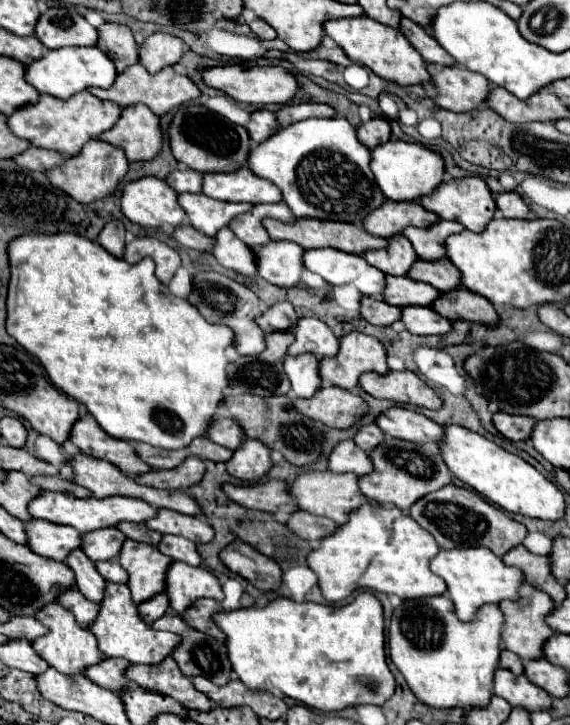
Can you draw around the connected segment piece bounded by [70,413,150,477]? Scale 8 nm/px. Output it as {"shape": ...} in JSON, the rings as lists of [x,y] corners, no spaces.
{"shape":[[[90,413],[82,415],[72,431],[70,431],[70,441],[84,453],[90,455],[94,459],[104,459],[110,461],[112,465],[116,465],[120,471],[124,471],[124,475],[140,475],[150,471],[150,467],[136,457],[134,453],[134,443],[130,441],[120,441],[114,437],[108,437],[98,423],[94,421],[94,417]]]}

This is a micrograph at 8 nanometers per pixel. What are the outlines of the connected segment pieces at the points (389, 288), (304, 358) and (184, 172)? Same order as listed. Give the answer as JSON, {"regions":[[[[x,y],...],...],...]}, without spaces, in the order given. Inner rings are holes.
{"regions":[[[[388,275],[388,283],[386,283],[386,291],[384,291],[384,301],[396,307],[430,307],[436,299],[440,297],[440,293],[428,285],[428,283],[420,283],[408,277],[392,277]]],[[[286,355],[284,371],[292,383],[292,391],[296,393],[296,397],[312,397],[320,387],[316,355]]],[[[180,169],[166,177],[166,183],[178,193],[202,193],[202,173],[192,169]]]]}

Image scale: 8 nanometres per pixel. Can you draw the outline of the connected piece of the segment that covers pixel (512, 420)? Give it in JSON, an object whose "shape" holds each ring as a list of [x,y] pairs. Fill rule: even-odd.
{"shape":[[[500,411],[494,415],[494,425],[510,441],[528,441],[532,435],[532,427],[536,427],[536,419],[516,417]]]}

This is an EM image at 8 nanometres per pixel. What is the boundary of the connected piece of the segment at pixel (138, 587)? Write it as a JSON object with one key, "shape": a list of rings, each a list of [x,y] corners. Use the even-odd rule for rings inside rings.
{"shape":[[[126,539],[118,553],[118,563],[128,573],[132,601],[140,605],[144,599],[164,591],[164,573],[172,559],[162,555],[156,545]]]}

